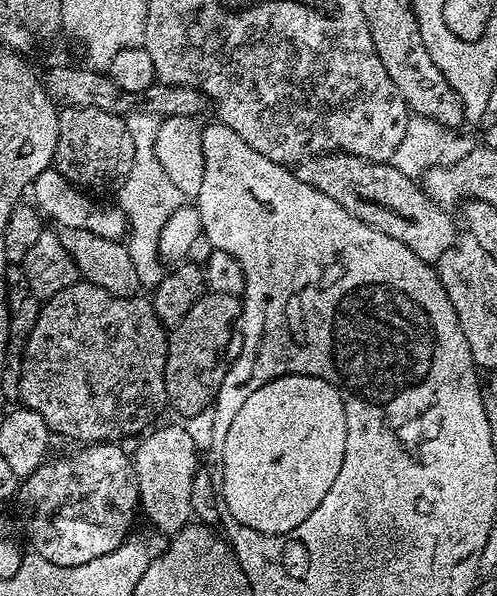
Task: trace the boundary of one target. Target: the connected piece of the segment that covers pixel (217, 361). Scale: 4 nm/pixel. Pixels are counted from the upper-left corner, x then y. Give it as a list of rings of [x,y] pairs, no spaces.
[[[208,291],[193,303],[181,322],[170,329],[165,358],[165,390],[167,403],[183,418],[208,411],[215,403],[215,395],[228,365],[223,355],[231,344],[231,331],[236,331],[243,315],[240,297]]]

